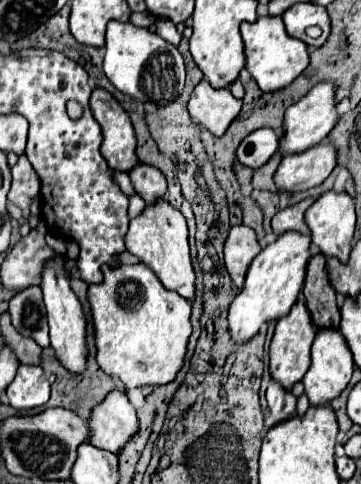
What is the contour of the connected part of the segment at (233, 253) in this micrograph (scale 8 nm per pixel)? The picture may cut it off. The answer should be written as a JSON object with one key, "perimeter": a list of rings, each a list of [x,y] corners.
{"perimeter":[[[235,225],[229,231],[229,237],[225,241],[225,267],[233,279],[233,283],[241,289],[245,281],[245,273],[255,259],[255,255],[261,251],[255,231],[247,225]]]}

